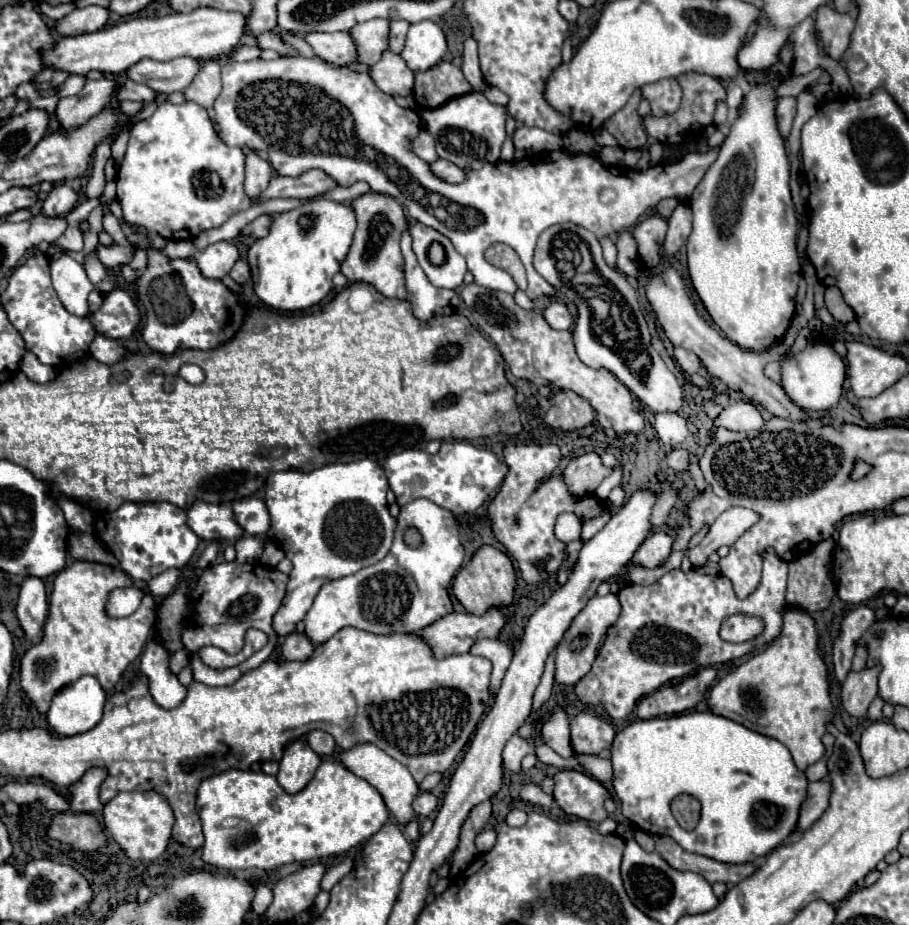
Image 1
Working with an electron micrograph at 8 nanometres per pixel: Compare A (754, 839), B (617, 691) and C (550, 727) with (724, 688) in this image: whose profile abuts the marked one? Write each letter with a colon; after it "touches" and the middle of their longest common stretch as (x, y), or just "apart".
A: touches (760, 734)
B: touches (778, 634)
C: apart

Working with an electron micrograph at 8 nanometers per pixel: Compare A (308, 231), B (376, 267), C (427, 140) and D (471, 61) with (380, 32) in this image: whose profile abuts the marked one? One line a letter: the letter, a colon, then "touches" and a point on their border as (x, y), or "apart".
A: apart
B: apart
C: apart
D: apart

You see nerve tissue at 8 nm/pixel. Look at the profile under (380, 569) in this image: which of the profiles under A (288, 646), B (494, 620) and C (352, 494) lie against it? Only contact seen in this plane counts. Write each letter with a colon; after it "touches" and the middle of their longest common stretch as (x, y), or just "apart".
A: touches (308, 638)
B: touches (433, 622)
C: touches (354, 572)

